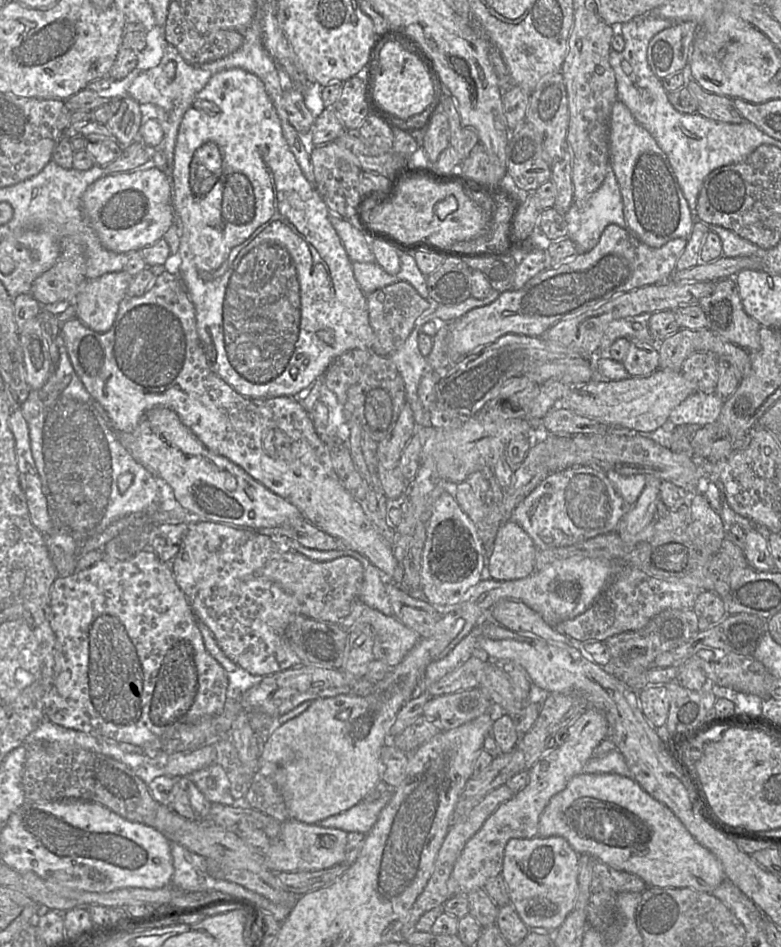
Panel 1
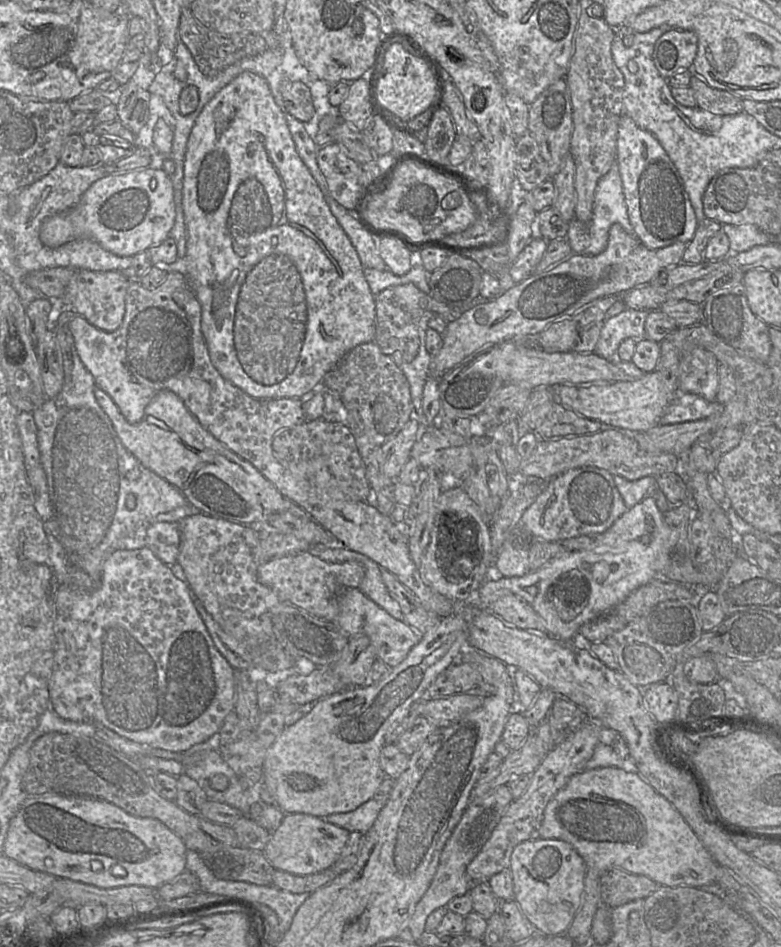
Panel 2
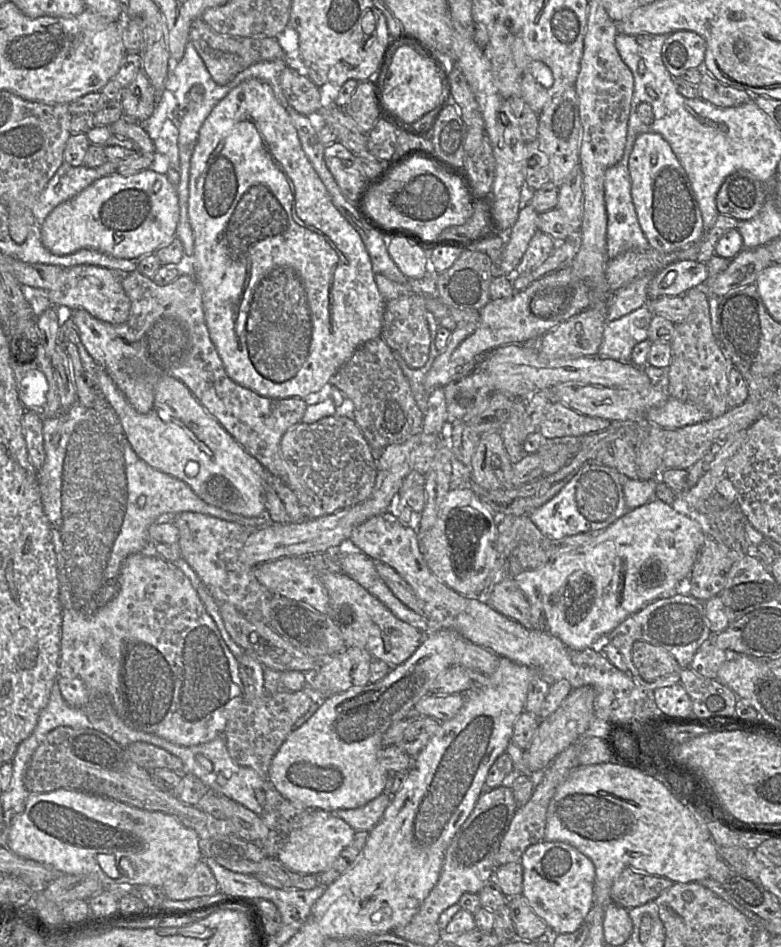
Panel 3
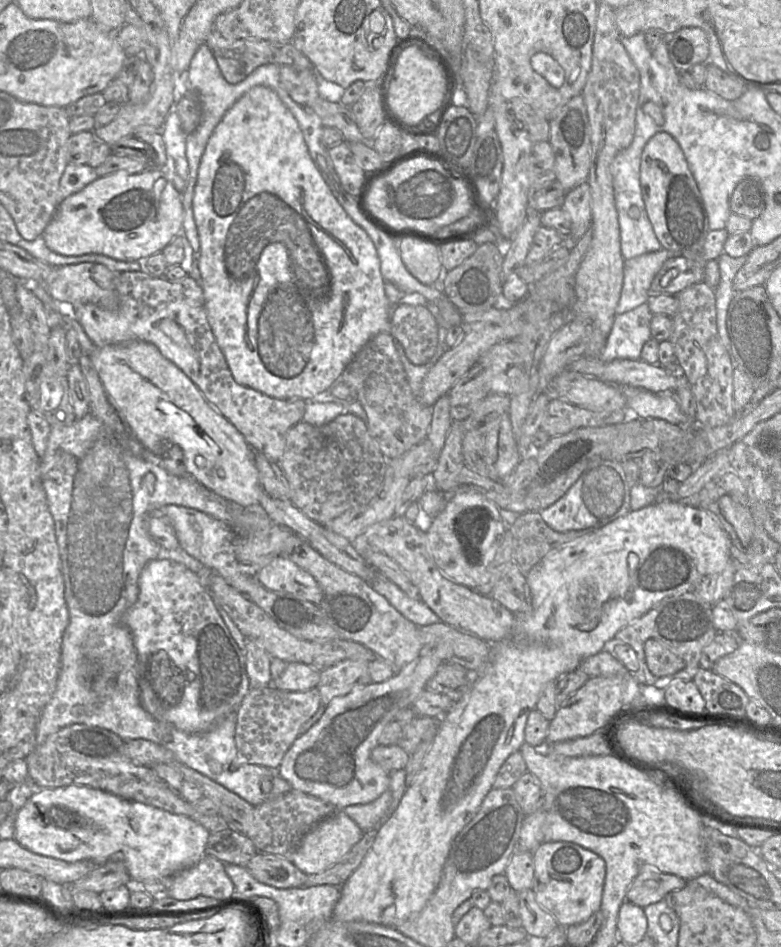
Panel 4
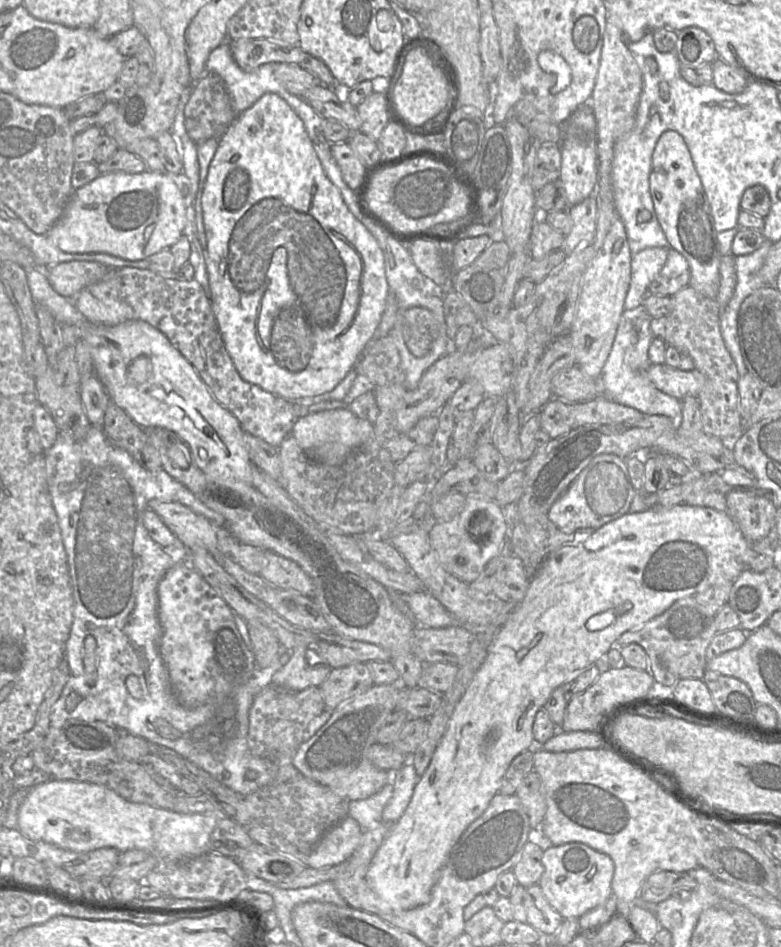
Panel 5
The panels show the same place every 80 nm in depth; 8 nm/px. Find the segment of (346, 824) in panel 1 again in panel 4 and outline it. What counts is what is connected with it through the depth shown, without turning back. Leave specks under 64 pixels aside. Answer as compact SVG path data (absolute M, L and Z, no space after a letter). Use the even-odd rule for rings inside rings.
M405 769L391 772L389 777L389 788L375 800L338 810L342 810L363 831L369 831L375 826L380 828L398 807L411 780Z

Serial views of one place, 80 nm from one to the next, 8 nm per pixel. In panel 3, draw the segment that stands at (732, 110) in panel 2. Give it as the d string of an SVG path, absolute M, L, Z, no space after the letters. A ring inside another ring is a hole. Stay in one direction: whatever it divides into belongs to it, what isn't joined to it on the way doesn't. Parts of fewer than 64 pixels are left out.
M704 70L697 88L699 98L719 108L737 107L751 100L748 92L724 85Z

